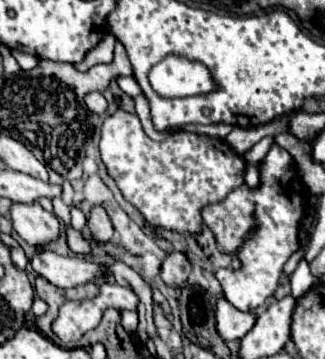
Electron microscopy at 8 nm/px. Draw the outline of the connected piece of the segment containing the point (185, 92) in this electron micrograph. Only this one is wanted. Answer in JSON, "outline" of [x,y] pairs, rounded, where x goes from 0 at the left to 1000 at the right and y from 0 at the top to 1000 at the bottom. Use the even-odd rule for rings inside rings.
{"outline":[[[520,156],[471,184],[465,240],[508,273],[563,273],[655,251],[655,217],[643,217],[643,195],[612,173]]]}

